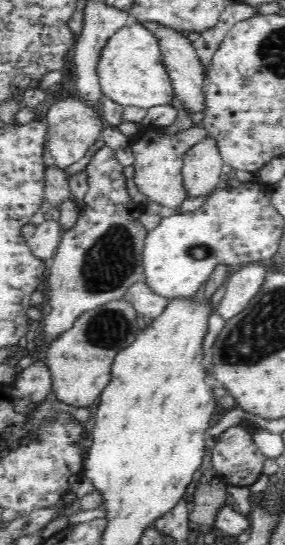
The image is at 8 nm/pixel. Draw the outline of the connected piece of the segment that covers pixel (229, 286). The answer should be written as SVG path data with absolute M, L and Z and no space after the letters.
M259 263L247 264L236 271L225 281L226 289L216 307L216 313L227 321L244 311L250 299L260 291L266 274L264 265Z

